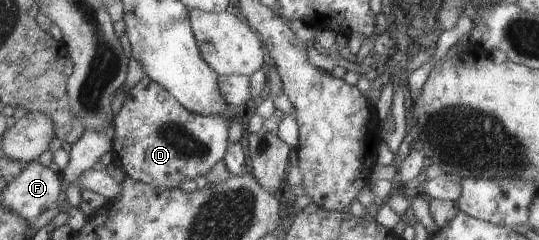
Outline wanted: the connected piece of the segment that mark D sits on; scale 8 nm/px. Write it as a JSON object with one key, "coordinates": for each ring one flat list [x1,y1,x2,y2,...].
{"coordinates":[[145,77,132,87,126,99,122,102,122,108,120,112,113,119,114,124,114,138,112,140,112,150,115,154,115,165,118,165,126,171,127,179,134,180,134,182,145,183,152,187,163,187,168,189,180,189,182,183,187,180,194,180,196,177,204,176,214,168,214,164,223,160,224,154,226,154,228,144,228,128,229,120,226,120,226,116,204,116,204,114,196,114,189,112,176,98,173,98,160,84,153,82,150,78]]}

